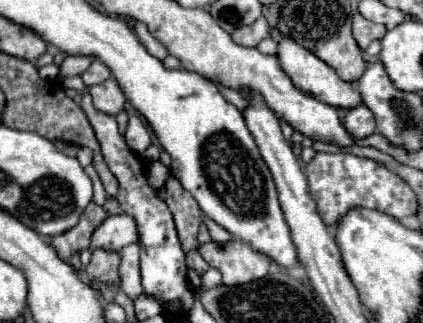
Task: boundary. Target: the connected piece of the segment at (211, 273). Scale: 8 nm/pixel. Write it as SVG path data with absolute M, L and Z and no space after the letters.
M207 269L207 271L203 271L203 275L201 275L201 283L203 283L205 289L217 287L217 285L221 285L221 273L219 273L217 269Z

